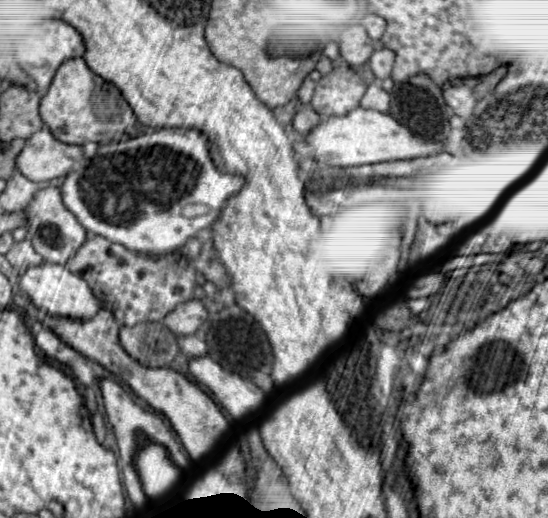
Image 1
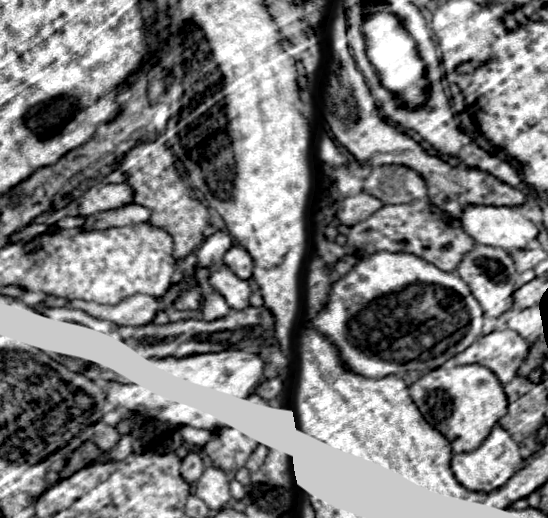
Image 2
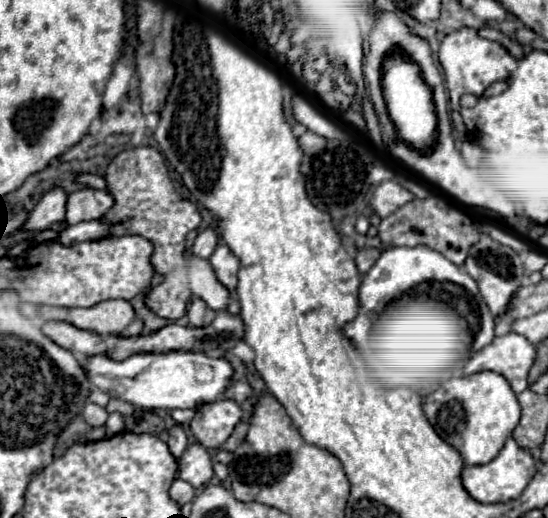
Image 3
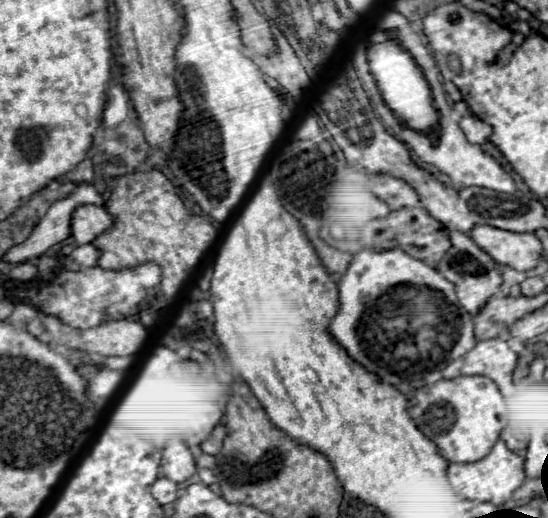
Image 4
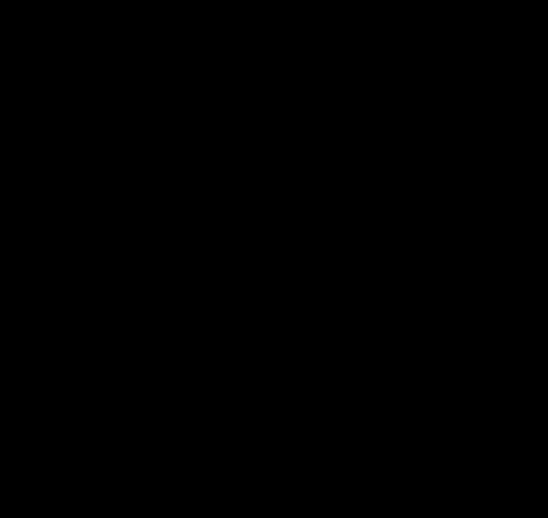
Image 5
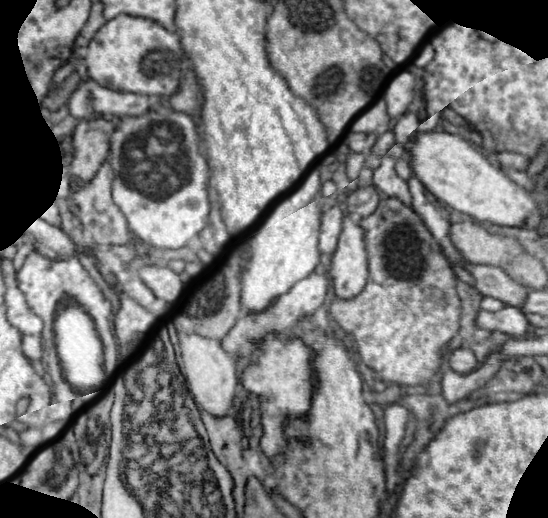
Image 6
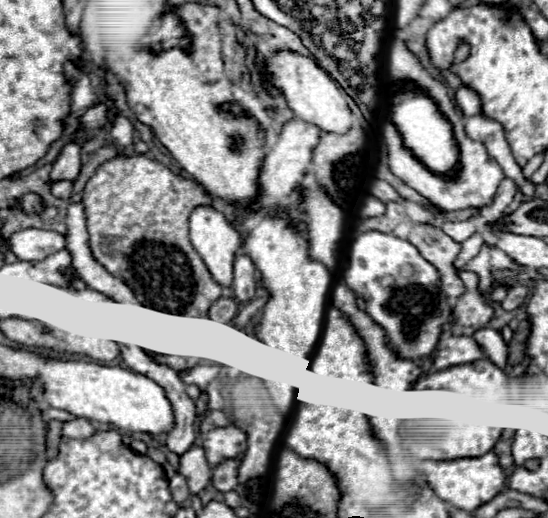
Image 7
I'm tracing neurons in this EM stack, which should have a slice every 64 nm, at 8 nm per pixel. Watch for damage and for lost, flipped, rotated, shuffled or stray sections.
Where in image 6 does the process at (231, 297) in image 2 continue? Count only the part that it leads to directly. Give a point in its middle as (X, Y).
(348, 269)

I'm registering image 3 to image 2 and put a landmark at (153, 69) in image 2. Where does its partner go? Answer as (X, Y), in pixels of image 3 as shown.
(147, 66)

